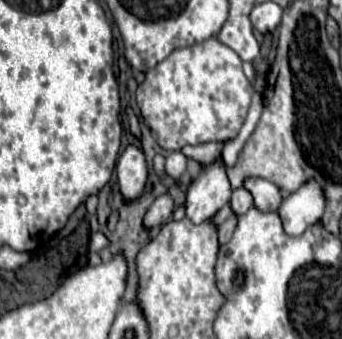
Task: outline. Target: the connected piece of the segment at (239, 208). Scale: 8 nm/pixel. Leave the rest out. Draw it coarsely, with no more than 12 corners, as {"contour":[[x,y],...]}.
{"contour":[[232,196],[230,204],[238,216],[242,216],[254,198],[250,196]]}

